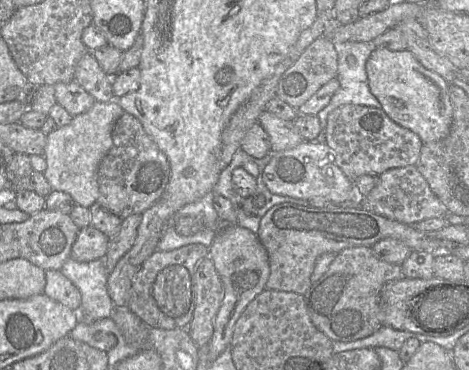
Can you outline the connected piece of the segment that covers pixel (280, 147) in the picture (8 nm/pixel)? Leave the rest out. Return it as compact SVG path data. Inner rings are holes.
M268 110L260 114L259 123L269 135L271 151L269 153L292 149L305 141L293 121L283 120Z

